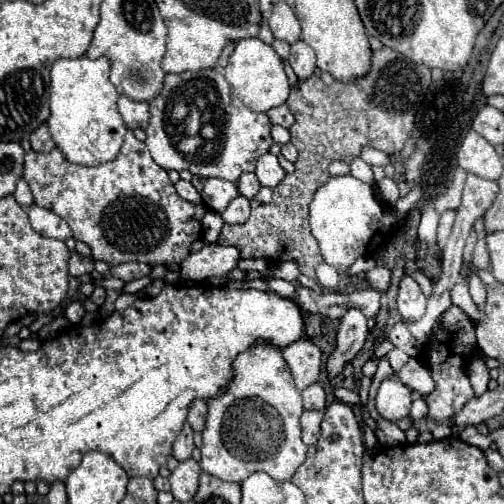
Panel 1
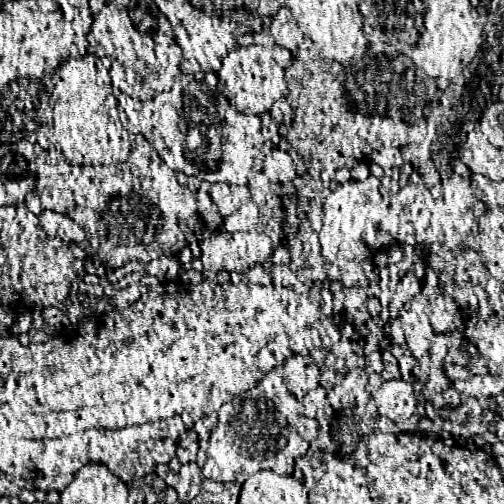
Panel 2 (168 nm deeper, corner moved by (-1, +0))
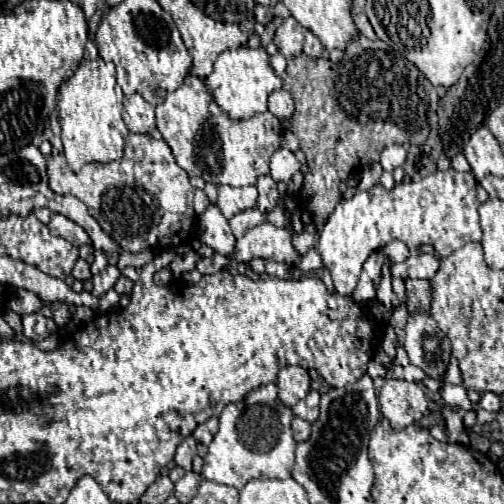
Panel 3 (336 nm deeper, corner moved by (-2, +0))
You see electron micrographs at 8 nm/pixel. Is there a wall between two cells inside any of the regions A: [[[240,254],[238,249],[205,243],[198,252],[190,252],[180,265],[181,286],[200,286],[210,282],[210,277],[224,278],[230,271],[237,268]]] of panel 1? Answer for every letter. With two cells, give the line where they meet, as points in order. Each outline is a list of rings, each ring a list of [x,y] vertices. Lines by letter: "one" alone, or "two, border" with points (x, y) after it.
A: one

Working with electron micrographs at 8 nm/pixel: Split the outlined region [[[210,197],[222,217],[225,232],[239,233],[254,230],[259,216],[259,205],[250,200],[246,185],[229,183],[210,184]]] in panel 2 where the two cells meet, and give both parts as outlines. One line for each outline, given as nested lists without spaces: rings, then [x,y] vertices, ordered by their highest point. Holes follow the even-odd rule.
[[[214,183],[210,184],[208,192],[222,218],[229,216],[239,205],[250,200],[249,188],[246,185]]]
[[[248,200],[234,209],[229,216],[222,218],[221,228],[229,233],[249,232],[254,230],[258,216],[259,205]]]

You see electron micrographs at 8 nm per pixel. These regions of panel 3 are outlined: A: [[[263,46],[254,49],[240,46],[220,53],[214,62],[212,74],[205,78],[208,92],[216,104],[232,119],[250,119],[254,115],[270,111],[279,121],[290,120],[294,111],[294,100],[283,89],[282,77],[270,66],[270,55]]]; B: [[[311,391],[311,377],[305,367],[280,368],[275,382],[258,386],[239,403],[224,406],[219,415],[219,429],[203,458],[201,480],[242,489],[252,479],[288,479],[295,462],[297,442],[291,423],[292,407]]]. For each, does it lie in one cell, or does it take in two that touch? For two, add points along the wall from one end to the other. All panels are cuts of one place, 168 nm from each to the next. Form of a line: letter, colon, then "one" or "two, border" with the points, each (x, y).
A: two, border (282, 88), (274, 90), (267, 97), (268, 110)
B: two, border (275, 381), (278, 390), (277, 398), (291, 408)

